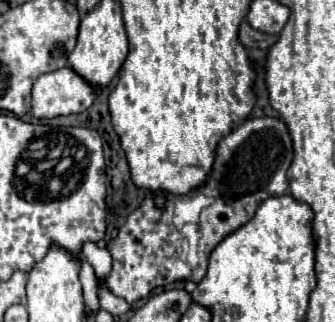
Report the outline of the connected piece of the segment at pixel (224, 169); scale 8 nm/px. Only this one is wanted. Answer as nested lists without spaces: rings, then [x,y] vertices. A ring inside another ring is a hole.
[[[261,117],[245,121],[235,131],[231,131],[231,135],[219,141],[211,177],[207,177],[203,185],[215,201],[201,211],[199,223],[195,227],[183,231],[185,249],[179,249],[181,233],[173,231],[173,197],[165,197],[165,205],[157,207],[153,195],[147,195],[143,203],[129,213],[125,225],[119,229],[119,235],[107,243],[107,249],[113,257],[113,269],[101,283],[113,295],[123,297],[127,303],[147,297],[155,287],[163,287],[181,279],[199,283],[205,277],[211,251],[227,235],[253,217],[253,211],[257,211],[263,199],[269,197],[265,189],[271,189],[271,197],[287,193],[287,169],[291,159],[293,143],[287,125],[281,119]],[[177,251],[181,251],[183,257],[177,257]]]

